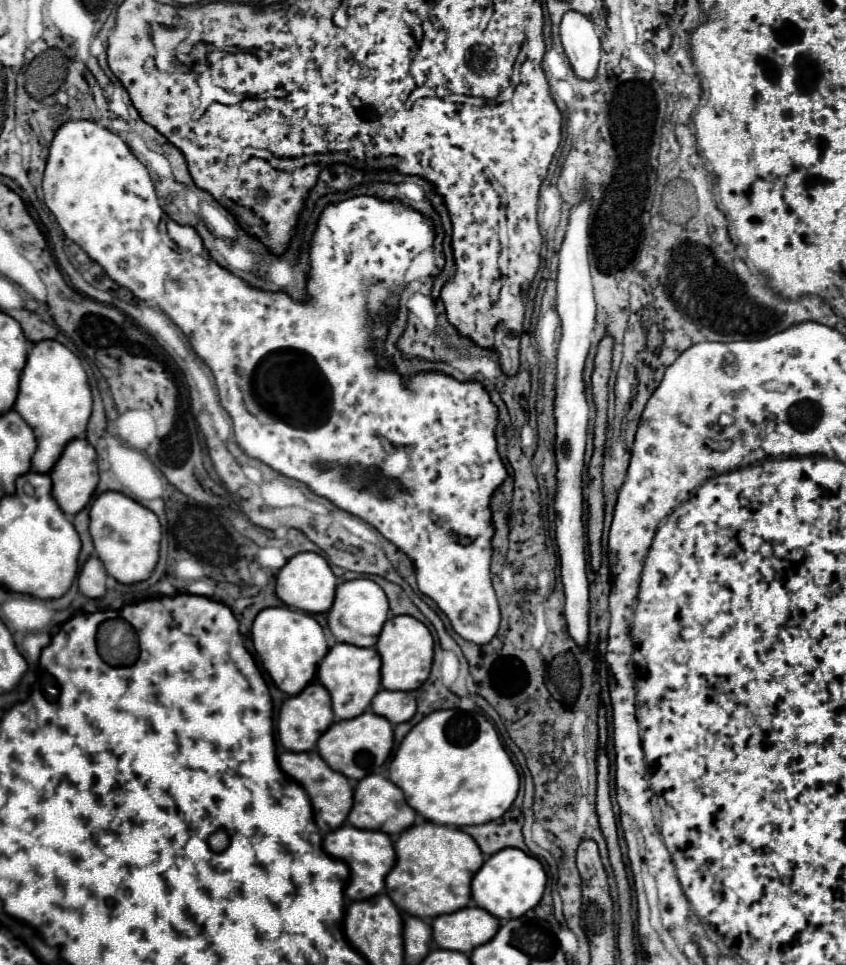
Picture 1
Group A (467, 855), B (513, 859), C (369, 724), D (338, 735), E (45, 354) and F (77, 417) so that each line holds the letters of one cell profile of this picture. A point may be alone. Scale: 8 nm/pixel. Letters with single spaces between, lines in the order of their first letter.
A
B
C D
E F

